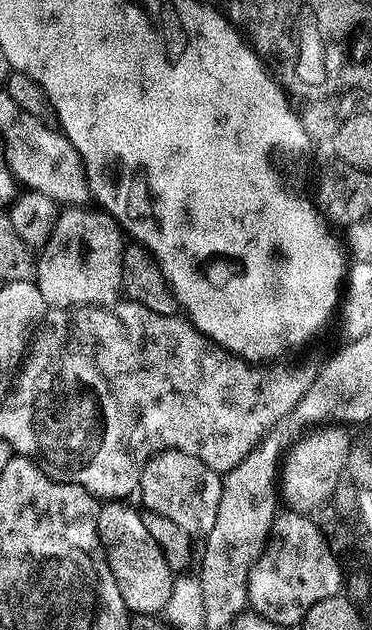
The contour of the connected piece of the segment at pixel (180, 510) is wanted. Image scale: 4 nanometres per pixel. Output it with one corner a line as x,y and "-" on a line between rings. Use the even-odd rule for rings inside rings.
164,450
149,459
143,468
139,487
140,505
145,510
167,516
192,536
206,536
215,527
219,513
222,479
222,475
207,468
203,460
187,456
187,452

